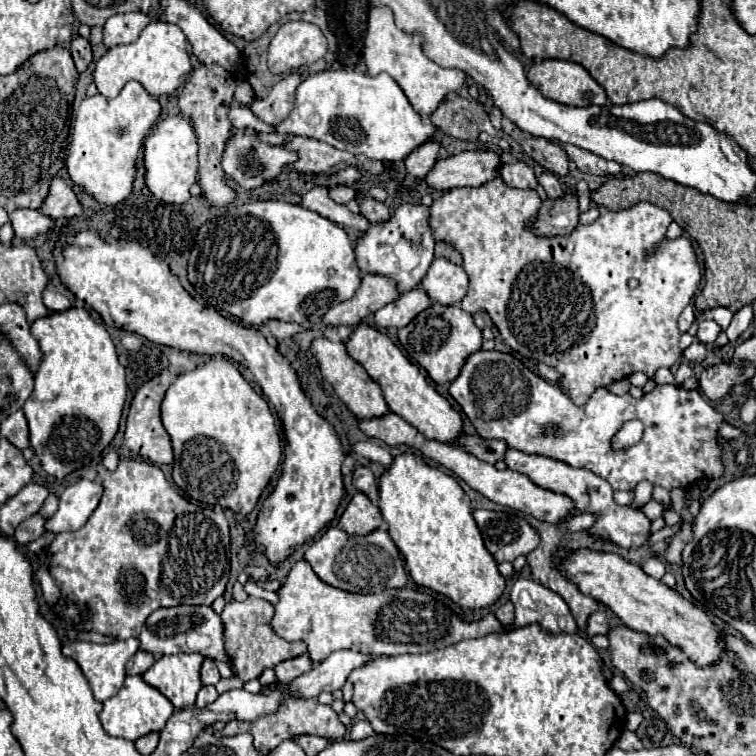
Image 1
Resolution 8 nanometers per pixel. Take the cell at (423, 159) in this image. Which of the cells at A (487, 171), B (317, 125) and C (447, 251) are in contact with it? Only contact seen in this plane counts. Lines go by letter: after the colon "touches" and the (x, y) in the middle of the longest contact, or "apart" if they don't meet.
A: touches (429, 170)
B: touches (421, 144)
C: apart

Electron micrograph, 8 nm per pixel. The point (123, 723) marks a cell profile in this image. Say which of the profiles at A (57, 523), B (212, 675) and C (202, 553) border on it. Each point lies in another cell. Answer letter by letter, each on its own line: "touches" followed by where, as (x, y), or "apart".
A: apart
B: apart
C: apart

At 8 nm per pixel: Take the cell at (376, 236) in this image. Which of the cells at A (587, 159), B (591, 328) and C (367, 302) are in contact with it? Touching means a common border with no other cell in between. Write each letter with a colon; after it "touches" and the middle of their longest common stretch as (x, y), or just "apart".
A: apart
B: touches (429, 225)
C: touches (385, 277)

